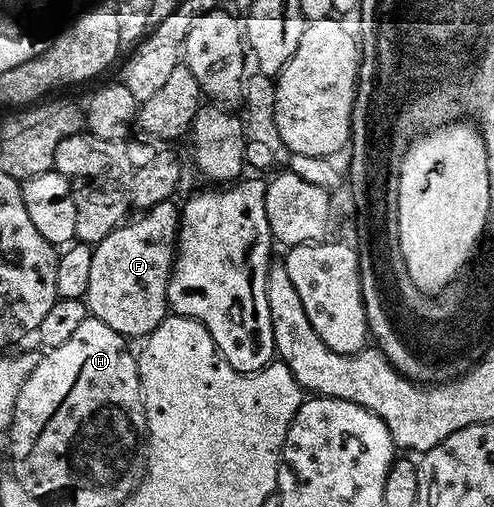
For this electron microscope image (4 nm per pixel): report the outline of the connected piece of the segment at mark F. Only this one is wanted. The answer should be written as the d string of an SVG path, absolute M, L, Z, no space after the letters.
M173 200L159 202L154 208L142 211L138 220L130 219L122 223L94 247L91 279L87 281L83 297L85 306L88 315L99 318L99 322L107 322L107 326L111 326L111 330L115 330L120 336L144 338L156 330L159 322L165 320L169 303L169 275L173 269L179 231L179 208L175 205Z

